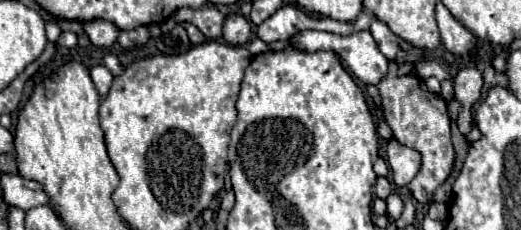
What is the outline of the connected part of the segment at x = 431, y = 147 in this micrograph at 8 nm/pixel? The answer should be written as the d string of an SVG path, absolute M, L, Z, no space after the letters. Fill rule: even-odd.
M391 61L391 69L387 71L387 77L379 81L377 89L383 99L385 121L391 127L393 137L401 145L421 153L419 173L413 177L413 181L407 187L413 193L413 197L425 205L429 203L429 197L435 191L435 187L439 187L453 169L453 145L451 145L451 133L449 133L447 105L443 97L437 93L431 93L417 75L413 73L399 75L397 65L393 61Z

